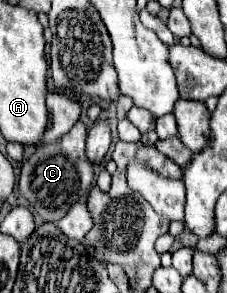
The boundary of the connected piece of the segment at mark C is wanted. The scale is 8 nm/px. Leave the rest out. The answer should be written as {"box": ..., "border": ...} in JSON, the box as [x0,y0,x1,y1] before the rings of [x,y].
{"box":[19,122,95,222],"border":[[[83,122],[73,124],[73,128],[57,140],[57,144],[41,146],[31,154],[21,168],[19,176],[19,192],[27,198],[33,214],[37,214],[43,222],[59,222],[73,204],[81,202],[87,196],[87,188],[91,188],[95,170],[85,158],[85,138],[87,128]]]}

